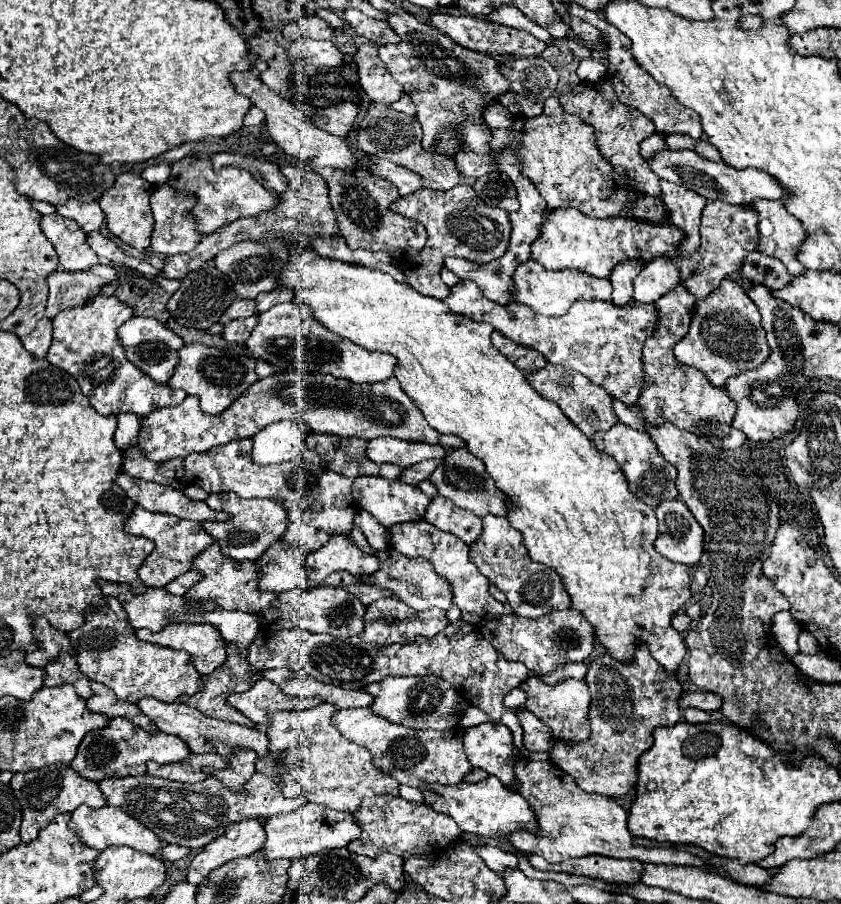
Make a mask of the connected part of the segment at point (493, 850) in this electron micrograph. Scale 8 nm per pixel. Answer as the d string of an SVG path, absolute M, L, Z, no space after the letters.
M477 845L475 849L481 855L481 859L487 863L487 867L491 867L499 875L503 875L507 867L517 867L517 855L511 851L503 851L491 845Z

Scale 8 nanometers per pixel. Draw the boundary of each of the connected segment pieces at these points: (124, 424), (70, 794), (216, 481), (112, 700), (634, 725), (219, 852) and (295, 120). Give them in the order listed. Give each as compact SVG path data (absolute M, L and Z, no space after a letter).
M131 413L117 415L117 431L115 431L115 447L125 451L135 445L139 433L139 417Z
M49 765L41 767L39 771L29 771L29 773L15 773L11 779L11 787L15 791L15 797L19 799L23 807L23 823L21 823L21 843L29 843L37 837L39 829L47 827L51 819L57 813L71 813L79 805L89 805L91 809L99 809L105 805L105 797L99 791L97 783L83 779L77 775L69 765Z
M243 439L243 441L231 441L227 445L219 445L213 447L211 451L205 453L191 453L189 457L185 457L185 477L187 483L193 483L201 489L205 489L207 493L223 493L223 491L231 491L237 493L243 499L251 499L251 497L269 497L269 499L277 499L283 503L289 523L285 533L281 535L279 541L275 541L267 551L263 551L263 555L255 561L255 565L259 567L259 587L277 587L279 591L287 591L289 587L293 589L307 589L307 569L305 569L305 557L307 553L319 549L323 543L327 543L327 539L333 533L351 533L353 529L353 517L355 517L355 499L351 499L351 483L353 479L343 477L335 471L329 471L321 465L309 463L309 461L287 461L283 465L257 465L251 461L251 439Z
M91 681L91 689L93 689L93 695L91 695L91 699L85 701L91 711L103 713L103 715L107 715L109 719L111 719L111 717L125 717L127 721L131 721L131 723L143 727L145 731L151 733L158 731L155 723L153 723L149 717L145 717L133 703L127 703L127 701L117 699L115 693L113 693L107 685Z
M643 643L637 645L631 663L621 663L605 653L597 655L589 663L585 683L591 691L591 737L585 743L576 745L555 739L549 751L551 763L569 773L583 791L621 797L637 783L637 757L651 747L653 731L657 727L675 725L681 719L677 699L683 689L675 675L655 663Z
M245 819L229 823L227 831L203 847L187 869L187 881L193 885L205 883L209 871L217 869L225 861L247 857L259 851L265 843L265 827L257 819Z
M235 71L231 73L231 83L235 87L237 93L245 95L251 99L251 103L255 107L259 107L265 113L265 123L267 123L267 131L269 137L283 149L283 151L297 158L300 163L308 169L323 169L323 167L333 167L333 169L349 169L357 165L357 159L351 151L351 147L347 145L347 141L343 137L335 137L329 135L327 131L321 131L313 125L313 121L309 117L305 117L299 107L291 101L285 101L283 97L279 97L275 91L271 91L259 77L253 75L253 71Z

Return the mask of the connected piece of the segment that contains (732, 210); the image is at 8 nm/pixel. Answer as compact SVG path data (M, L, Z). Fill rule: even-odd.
M707 203L701 217L701 249L703 259L699 261L699 271L691 275L691 279L683 279L681 285L695 295L695 307L699 301L703 301L715 287L719 287L721 279L725 279L731 273L737 273L743 259L755 251L759 243L757 233L757 217L755 211L747 211L747 207L731 207L729 203Z

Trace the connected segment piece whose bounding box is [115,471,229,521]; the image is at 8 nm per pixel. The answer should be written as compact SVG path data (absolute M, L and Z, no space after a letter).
M121 471L115 483L131 497L139 507L151 513L169 513L191 521L227 521L229 515L209 509L203 501L191 501L181 491L163 487L153 481L143 481Z

